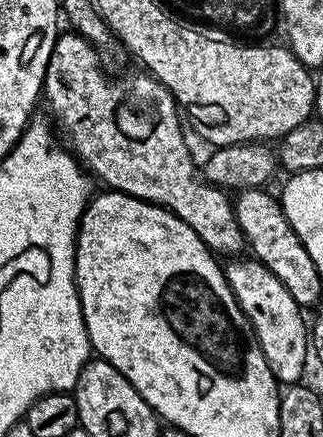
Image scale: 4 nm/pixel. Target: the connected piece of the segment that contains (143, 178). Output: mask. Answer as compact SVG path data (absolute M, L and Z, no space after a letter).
M61 33L56 39L42 91L43 101L48 101L48 110L52 113L55 133L62 139L63 145L70 148L89 175L97 179L100 177L107 189L120 190L132 198L165 207L190 224L209 250L220 256L239 255L246 243L236 219L233 199L221 187L210 186L203 180L192 182L198 178L198 162L192 159L192 150L184 139L184 130L180 127L181 115L172 93L147 72L128 74L111 82L96 59L97 47L87 42L81 34L67 33Z

